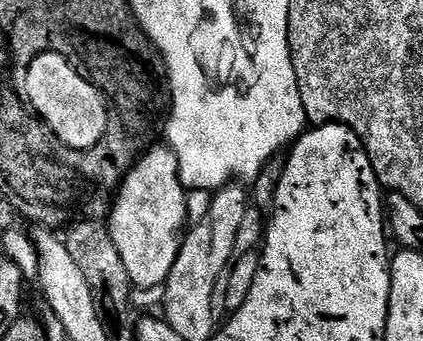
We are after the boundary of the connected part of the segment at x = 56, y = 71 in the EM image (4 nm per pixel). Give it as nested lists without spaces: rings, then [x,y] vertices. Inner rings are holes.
[[[43,53],[25,71],[23,91],[32,110],[50,127],[63,145],[77,150],[94,147],[107,132],[108,106],[95,86],[76,72],[60,53]]]

